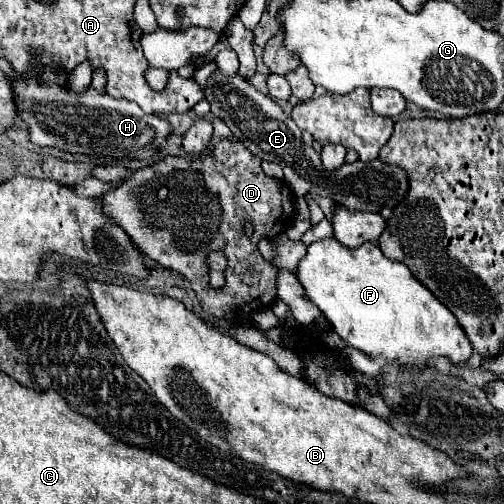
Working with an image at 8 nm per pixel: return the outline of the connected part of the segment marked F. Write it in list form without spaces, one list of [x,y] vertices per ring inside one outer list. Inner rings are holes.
[[[321,239],[307,247],[305,257],[297,265],[297,281],[305,289],[305,299],[319,307],[325,319],[331,323],[333,331],[349,345],[369,357],[381,357],[387,363],[397,363],[401,367],[427,367],[429,357],[445,355],[451,363],[463,363],[471,357],[471,341],[461,329],[457,317],[441,303],[413,273],[409,267],[387,259],[377,243],[365,243],[357,249],[347,249],[339,245],[337,239]]]

